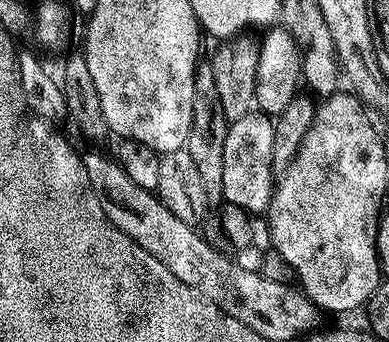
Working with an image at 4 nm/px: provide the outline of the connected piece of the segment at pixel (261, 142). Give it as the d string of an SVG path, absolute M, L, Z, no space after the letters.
M250 112L232 119L229 123L227 140L223 140L223 188L222 199L238 206L250 216L264 215L269 208L269 199L275 185L272 166L274 147L274 119L268 114Z

